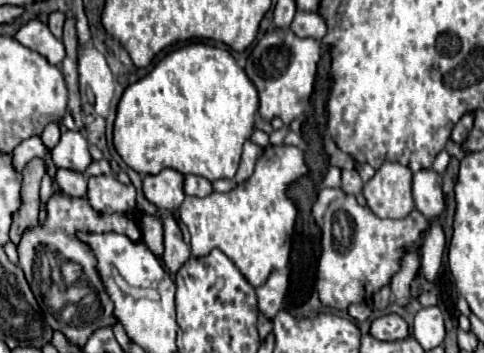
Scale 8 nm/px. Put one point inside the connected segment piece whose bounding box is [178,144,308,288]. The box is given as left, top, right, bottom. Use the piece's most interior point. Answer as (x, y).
(252, 224)

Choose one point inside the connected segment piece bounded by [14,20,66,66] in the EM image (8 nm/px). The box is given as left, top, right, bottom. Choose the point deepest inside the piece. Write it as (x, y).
(35, 35)

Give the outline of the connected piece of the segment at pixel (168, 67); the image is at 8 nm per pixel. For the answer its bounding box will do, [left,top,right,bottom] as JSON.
[114,44,258,182]

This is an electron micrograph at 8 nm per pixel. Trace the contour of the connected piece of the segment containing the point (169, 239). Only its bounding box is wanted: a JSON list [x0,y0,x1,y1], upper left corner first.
[162,212,190,274]

